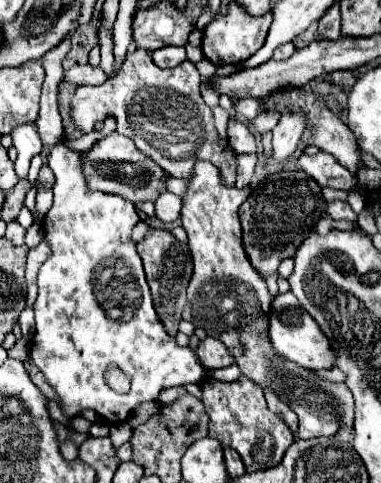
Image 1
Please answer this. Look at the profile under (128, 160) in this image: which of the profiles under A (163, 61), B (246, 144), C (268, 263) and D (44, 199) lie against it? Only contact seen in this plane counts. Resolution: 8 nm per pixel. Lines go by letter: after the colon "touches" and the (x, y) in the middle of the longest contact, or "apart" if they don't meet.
A: apart
B: apart
C: apart
D: apart

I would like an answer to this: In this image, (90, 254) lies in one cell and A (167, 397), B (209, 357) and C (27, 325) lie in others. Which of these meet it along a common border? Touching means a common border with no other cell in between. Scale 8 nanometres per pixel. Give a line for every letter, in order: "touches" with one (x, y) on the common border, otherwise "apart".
A: touches (168, 387)
B: touches (198, 361)
C: touches (35, 322)

